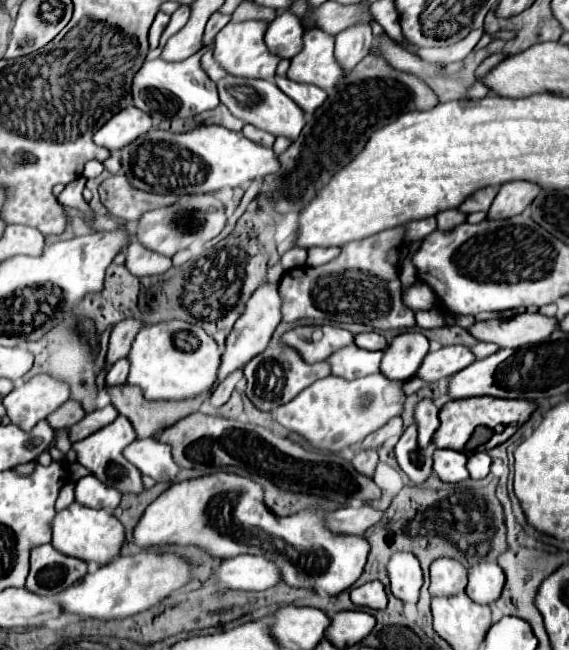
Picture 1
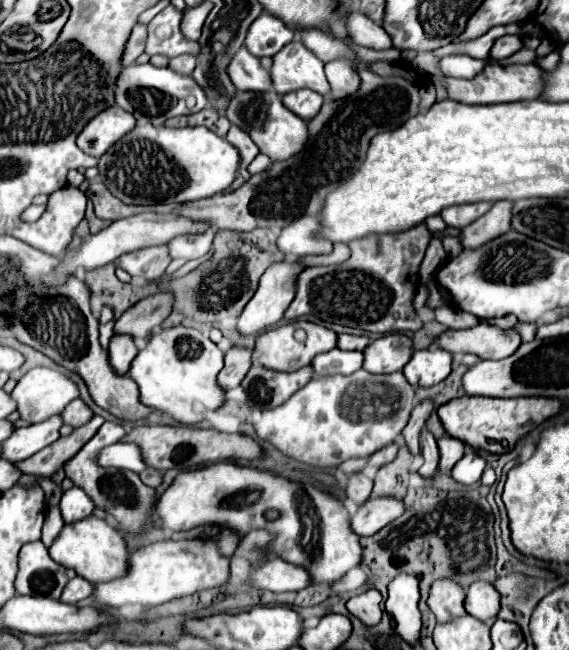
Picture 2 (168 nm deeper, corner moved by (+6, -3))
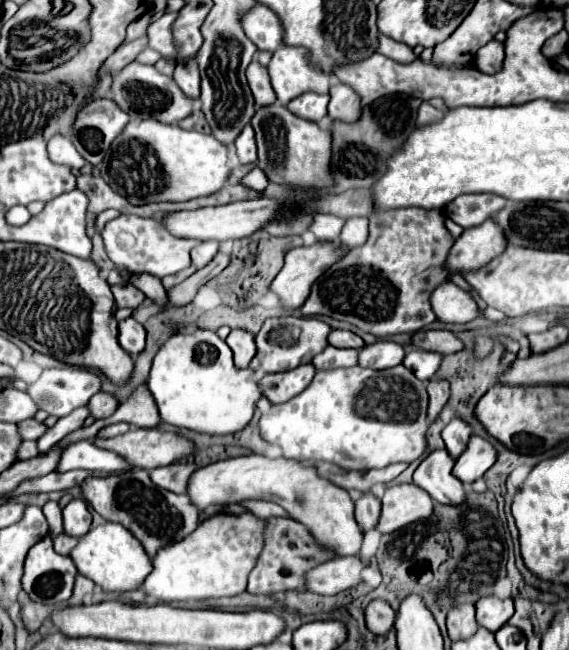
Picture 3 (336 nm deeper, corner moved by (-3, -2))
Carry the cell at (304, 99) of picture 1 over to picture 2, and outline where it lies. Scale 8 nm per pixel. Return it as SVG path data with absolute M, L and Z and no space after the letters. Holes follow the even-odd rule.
M294 90L282 96L282 102L286 108L290 108L296 116L302 116L302 120L310 120L310 116L318 114L318 108L322 106L322 96L314 90Z

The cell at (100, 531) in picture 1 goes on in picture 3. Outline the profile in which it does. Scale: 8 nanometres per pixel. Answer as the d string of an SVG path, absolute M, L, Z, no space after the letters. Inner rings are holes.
M103 523L91 529L87 535L83 535L79 539L79 545L71 551L71 559L81 575L91 579L103 591L111 591L111 593L139 589L145 577L153 571L151 559L145 553L143 545L125 527L117 523Z

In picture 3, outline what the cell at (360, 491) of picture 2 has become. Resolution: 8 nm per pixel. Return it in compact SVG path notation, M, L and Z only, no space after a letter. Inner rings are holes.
M361 495L361 499L357 499L355 521L363 533L371 531L377 525L379 511L381 511L381 501L375 499L373 495Z

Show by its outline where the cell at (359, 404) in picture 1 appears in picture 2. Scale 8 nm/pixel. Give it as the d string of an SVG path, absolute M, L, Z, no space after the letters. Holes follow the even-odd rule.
M358 370L350 376L322 376L310 380L306 388L300 388L286 404L262 412L262 418L254 424L256 434L272 442L278 450L294 460L334 470L348 458L370 456L378 448L398 440L414 408L414 388L406 382L402 372L394 374L370 374Z

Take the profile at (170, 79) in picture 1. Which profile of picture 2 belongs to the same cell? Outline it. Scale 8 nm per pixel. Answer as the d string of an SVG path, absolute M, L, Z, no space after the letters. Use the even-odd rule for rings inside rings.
M132 64L122 70L116 84L116 104L126 112L134 114L136 120L150 120L154 126L162 126L170 116L194 114L208 106L206 92L198 86L192 76L178 74L172 68L158 68L154 64Z

